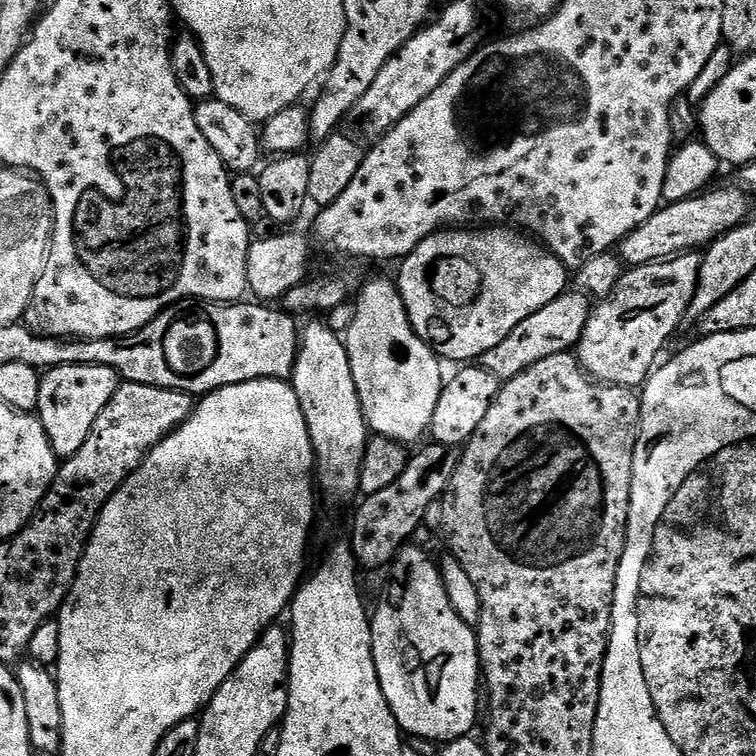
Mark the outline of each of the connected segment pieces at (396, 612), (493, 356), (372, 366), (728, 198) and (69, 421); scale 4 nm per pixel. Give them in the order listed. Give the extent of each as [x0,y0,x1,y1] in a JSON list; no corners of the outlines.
[[371,546,482,742],[479,290,593,382],[346,279,446,446],[618,186,750,266],[35,364,117,458]]

